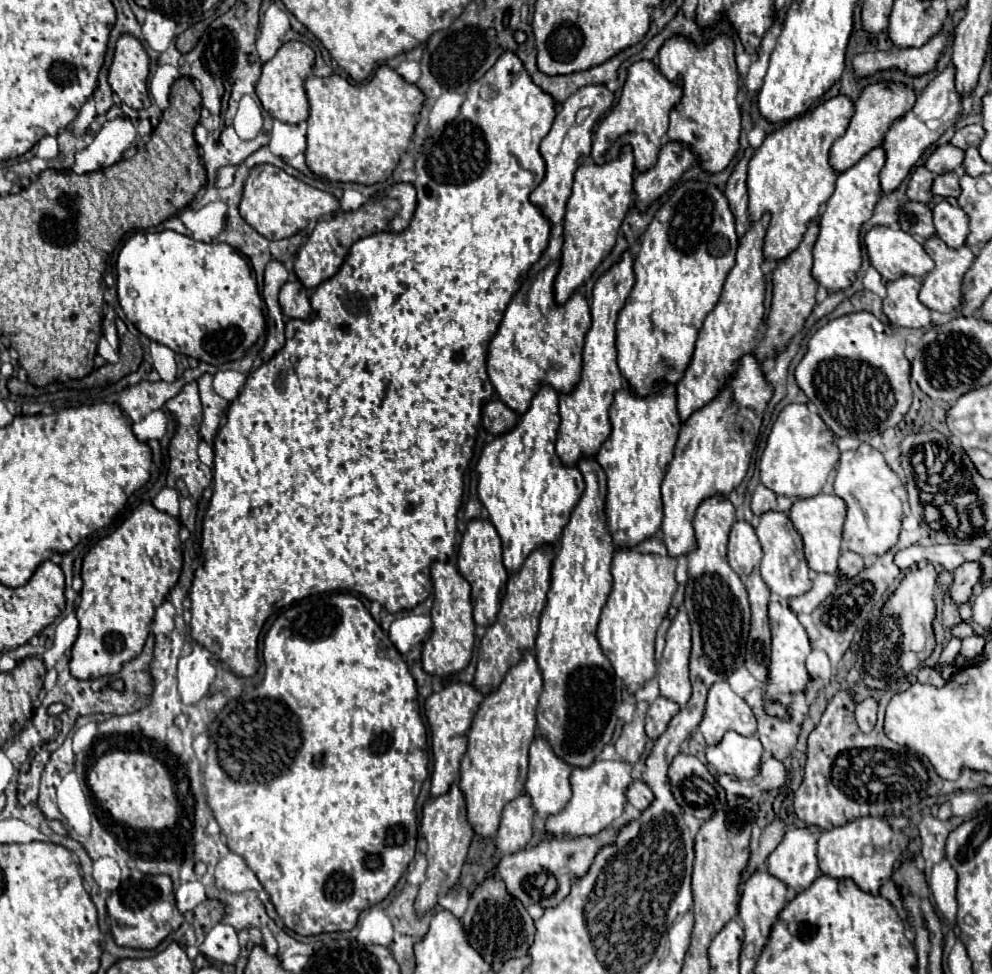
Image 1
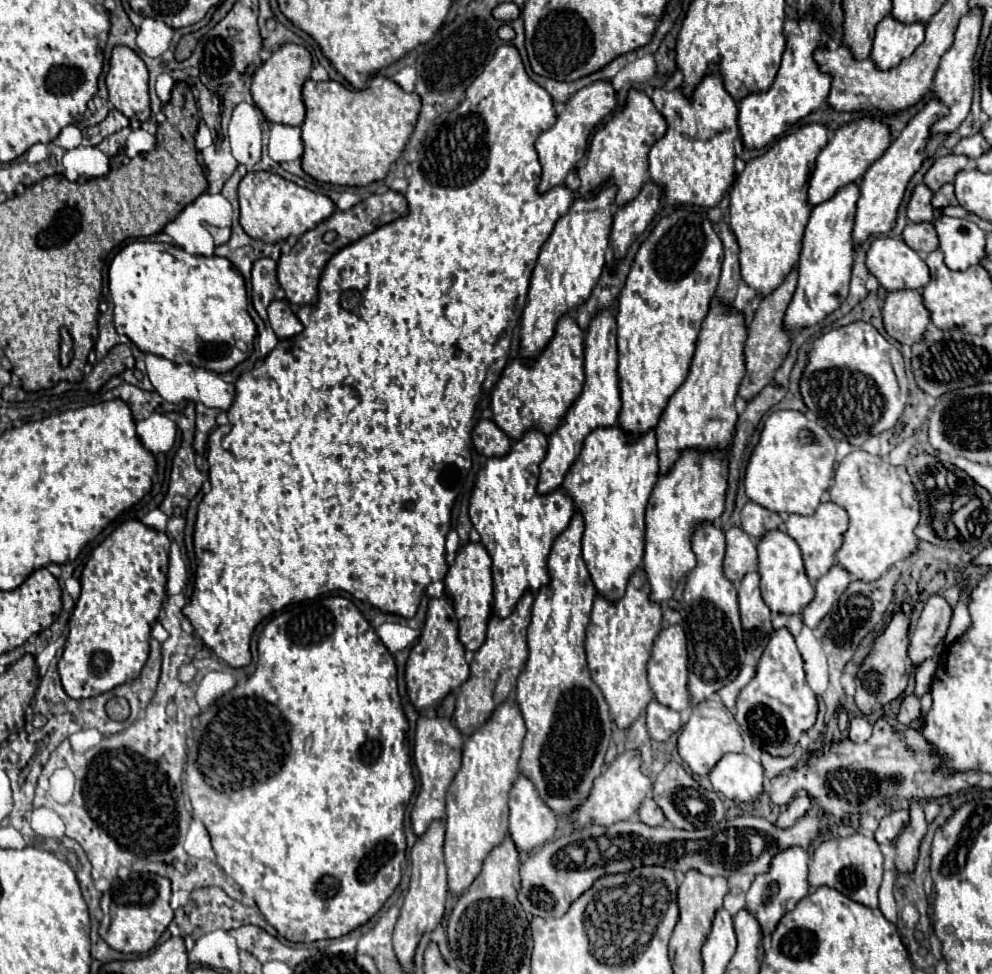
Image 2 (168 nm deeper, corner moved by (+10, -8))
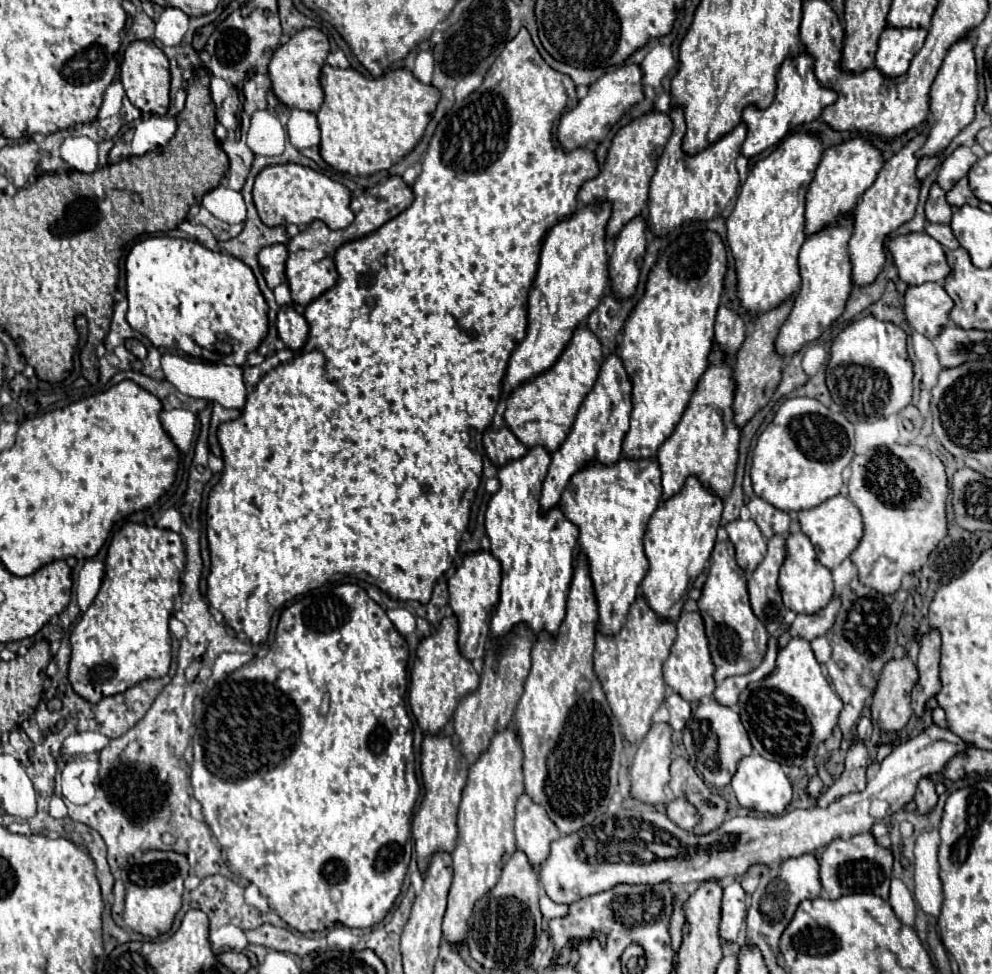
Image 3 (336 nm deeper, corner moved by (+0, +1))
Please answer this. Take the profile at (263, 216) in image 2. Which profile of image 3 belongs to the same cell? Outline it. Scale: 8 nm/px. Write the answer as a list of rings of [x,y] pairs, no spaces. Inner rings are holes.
[[[283,163],[265,167],[253,185],[253,201],[259,213],[259,219],[267,223],[267,227],[277,227],[293,223],[293,225],[309,225],[315,219],[325,221],[331,229],[343,229],[353,223],[355,215],[349,209],[351,193],[345,185],[329,179],[323,173],[317,173],[309,167],[301,167],[297,163]]]

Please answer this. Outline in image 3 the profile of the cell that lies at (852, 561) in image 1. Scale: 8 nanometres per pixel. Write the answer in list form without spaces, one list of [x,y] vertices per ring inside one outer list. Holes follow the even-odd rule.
[[[835,595],[831,599],[831,603],[827,603],[827,607],[823,607],[823,611],[817,611],[815,615],[797,615],[795,621],[791,623],[789,631],[779,637],[779,647],[785,647],[787,641],[797,635],[807,641],[811,641],[819,635],[825,635],[831,629],[831,625],[835,623],[837,613],[839,613],[839,595]]]

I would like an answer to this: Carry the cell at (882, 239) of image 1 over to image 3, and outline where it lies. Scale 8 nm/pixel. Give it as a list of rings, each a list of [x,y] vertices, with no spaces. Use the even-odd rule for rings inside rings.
[[[909,233],[889,239],[889,253],[897,267],[899,279],[907,285],[923,285],[927,281],[943,281],[949,275],[943,247],[927,233]]]

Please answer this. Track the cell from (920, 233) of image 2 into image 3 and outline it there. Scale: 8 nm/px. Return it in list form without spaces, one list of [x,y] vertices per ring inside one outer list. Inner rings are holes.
[[[929,223],[929,227],[925,229],[927,235],[931,235],[935,241],[939,241],[945,249],[957,249],[959,241],[953,237],[953,231],[949,225],[943,223]]]

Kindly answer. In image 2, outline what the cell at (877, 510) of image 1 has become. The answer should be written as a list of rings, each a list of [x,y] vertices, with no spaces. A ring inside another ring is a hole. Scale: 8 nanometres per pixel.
[[[855,450],[839,462],[829,494],[849,514],[849,530],[837,552],[837,564],[857,580],[875,582],[899,560],[909,558],[917,550],[915,528],[919,526],[921,506],[905,466],[891,466],[879,456]]]

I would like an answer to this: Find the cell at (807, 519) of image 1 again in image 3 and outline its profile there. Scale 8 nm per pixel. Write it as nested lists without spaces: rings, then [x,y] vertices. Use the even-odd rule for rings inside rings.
[[[835,495],[835,497],[827,499],[825,503],[813,507],[813,509],[799,511],[799,525],[801,525],[801,531],[815,545],[817,557],[827,569],[833,569],[843,559],[847,559],[863,535],[863,521],[861,521],[859,509],[845,495]]]

